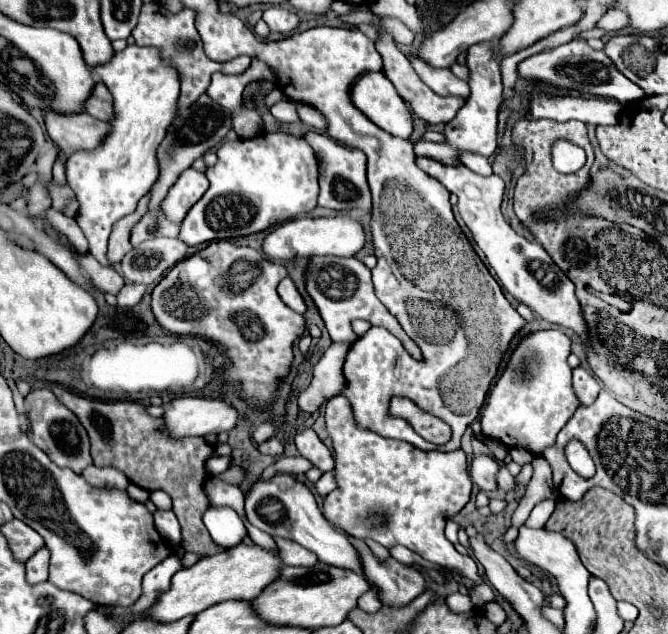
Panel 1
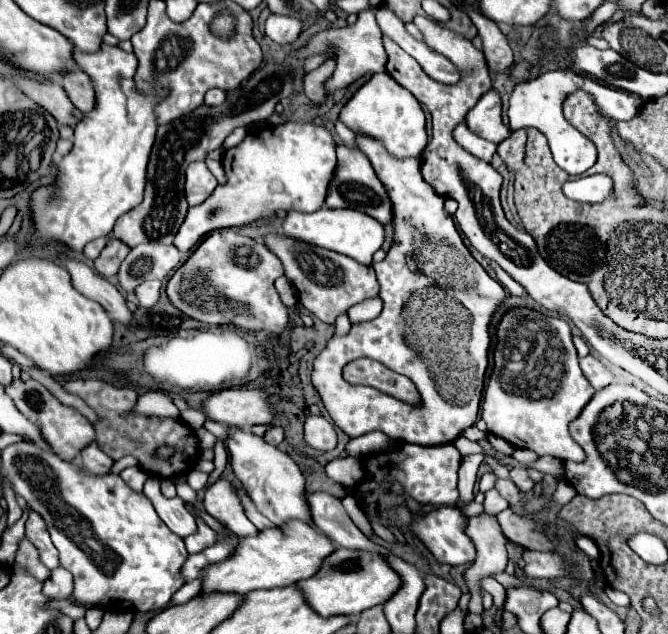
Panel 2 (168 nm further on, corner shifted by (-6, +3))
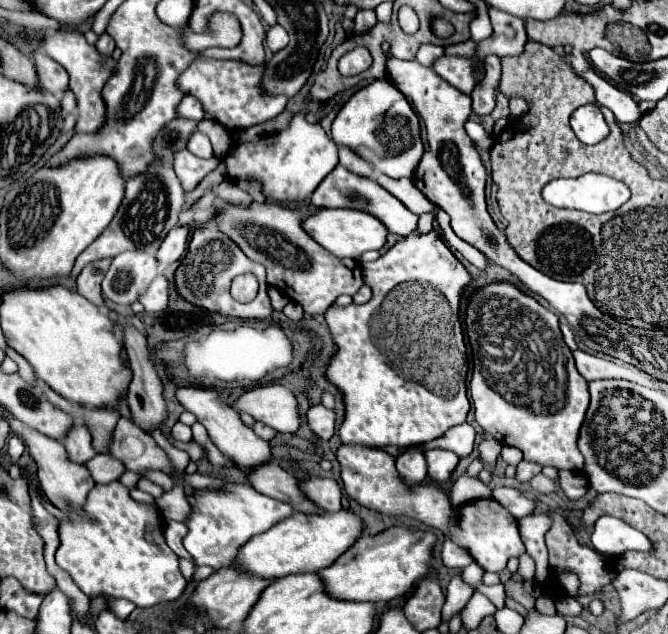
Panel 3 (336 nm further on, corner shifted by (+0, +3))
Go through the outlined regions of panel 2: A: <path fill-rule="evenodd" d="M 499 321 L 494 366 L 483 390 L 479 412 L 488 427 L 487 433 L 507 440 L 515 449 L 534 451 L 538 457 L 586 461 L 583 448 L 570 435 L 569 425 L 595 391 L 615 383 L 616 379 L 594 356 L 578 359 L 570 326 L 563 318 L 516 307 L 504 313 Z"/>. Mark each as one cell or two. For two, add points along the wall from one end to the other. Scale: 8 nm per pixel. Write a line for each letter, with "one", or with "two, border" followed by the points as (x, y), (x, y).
A: two, border (579, 359), (578, 364), (581, 372), (594, 391)

